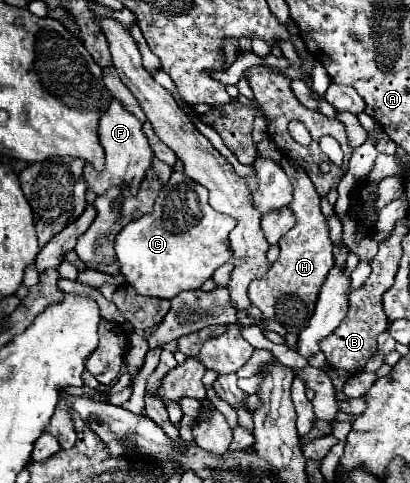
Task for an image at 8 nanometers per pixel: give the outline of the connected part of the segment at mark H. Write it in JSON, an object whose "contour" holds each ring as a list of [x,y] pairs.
{"contour":[[[282,159],[280,165],[294,187],[294,199],[288,207],[296,215],[296,225],[280,239],[278,243],[280,257],[276,259],[276,263],[272,263],[264,279],[252,281],[248,297],[252,305],[256,305],[266,319],[282,323],[290,333],[300,333],[300,329],[308,325],[314,313],[320,287],[328,271],[334,267],[334,257],[332,257],[332,241],[328,237],[328,225],[320,211],[320,195],[316,193],[310,177],[294,161]]]}

